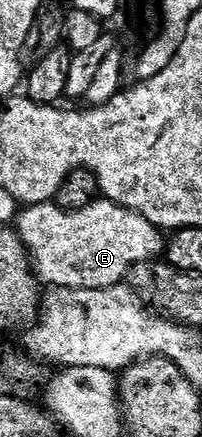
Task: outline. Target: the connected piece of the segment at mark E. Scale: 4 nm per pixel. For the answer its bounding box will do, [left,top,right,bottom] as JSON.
[16,198,164,288]

